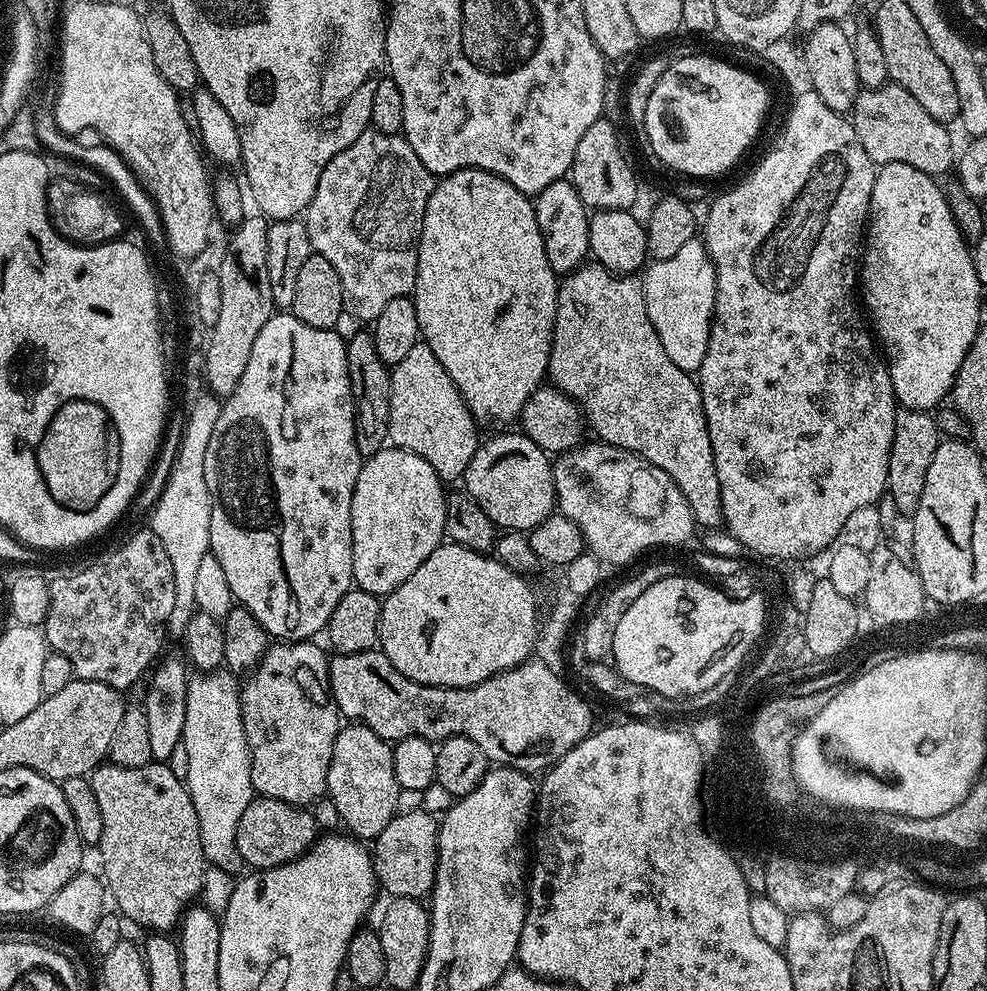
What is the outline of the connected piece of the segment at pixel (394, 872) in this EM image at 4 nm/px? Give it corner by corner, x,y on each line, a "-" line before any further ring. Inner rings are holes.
416,806
413,812
397,811
396,815
393,816
390,823
386,826
386,830
382,830
382,834
376,836
370,848
372,865
376,871
377,885
383,891
385,888
389,892
387,895
392,898
405,896
414,900
427,897
436,881
436,847
438,846
439,837
440,830
435,815
424,811
420,806

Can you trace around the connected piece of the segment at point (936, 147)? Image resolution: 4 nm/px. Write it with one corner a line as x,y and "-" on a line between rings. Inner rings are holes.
889,82
882,88
861,90
852,104
850,119
858,134
858,142
862,142
862,150
870,154
877,166
906,162
906,166
914,166
914,170
922,170
933,178
940,178
951,164
953,167
952,136
944,129
947,127
930,118
920,103
902,90
902,86

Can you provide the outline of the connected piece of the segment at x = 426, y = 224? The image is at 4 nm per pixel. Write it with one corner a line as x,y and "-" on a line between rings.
463,168
457,172
451,172
433,187
430,198
426,202
420,244
416,249
418,250
418,268
416,270
416,286
411,297
418,310
418,326
423,343
428,344
430,350
434,350
434,354
438,358
438,362
442,362
446,374
450,374
454,386
458,386
477,425
511,425
508,423
511,420
513,423
519,417
522,406
526,406
526,402
532,397
534,390
545,383
548,375
548,359
552,349
552,331
556,321
558,274
552,269
550,262
546,262
546,250
542,246
542,234
538,230
533,201
514,186
510,186
510,182
506,182
501,176
495,176
486,170

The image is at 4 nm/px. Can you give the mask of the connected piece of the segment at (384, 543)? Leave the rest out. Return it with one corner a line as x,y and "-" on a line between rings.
391,446
367,457
350,502
355,587
377,598
398,590
445,539
445,526
446,488
426,458

